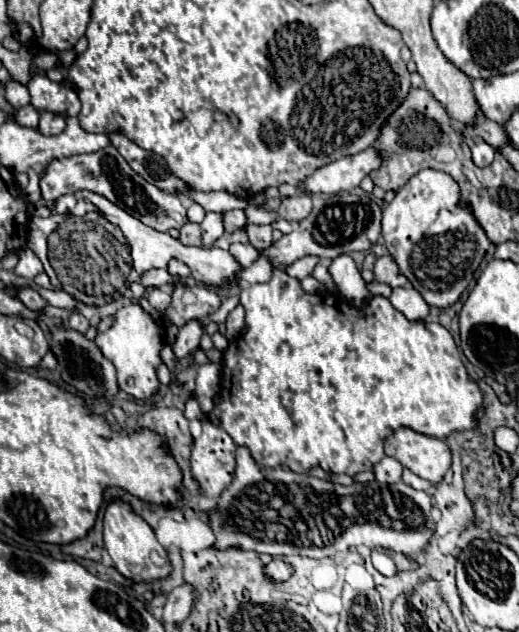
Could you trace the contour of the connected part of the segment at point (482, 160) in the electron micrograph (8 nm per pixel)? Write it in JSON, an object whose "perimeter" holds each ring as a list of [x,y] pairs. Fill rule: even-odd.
{"perimeter":[[[479,140],[479,142],[471,148],[471,156],[473,156],[475,166],[485,168],[485,166],[489,166],[489,164],[493,162],[493,158],[495,158],[495,150],[493,150],[487,142],[481,142],[481,140]]]}

